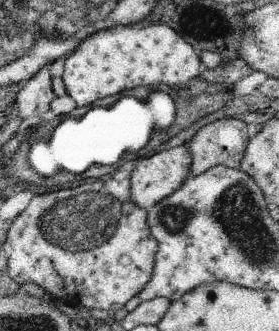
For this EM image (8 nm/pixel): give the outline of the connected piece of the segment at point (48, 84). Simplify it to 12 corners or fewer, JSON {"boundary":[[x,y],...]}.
{"boundary":[[42,66],[16,94],[20,118],[48,112],[50,66]]}

